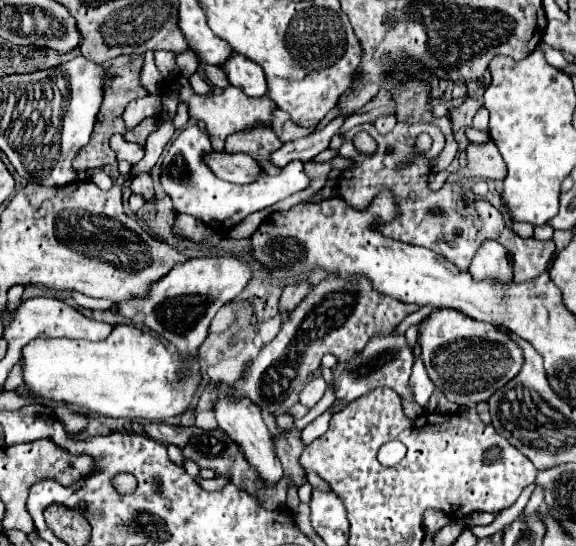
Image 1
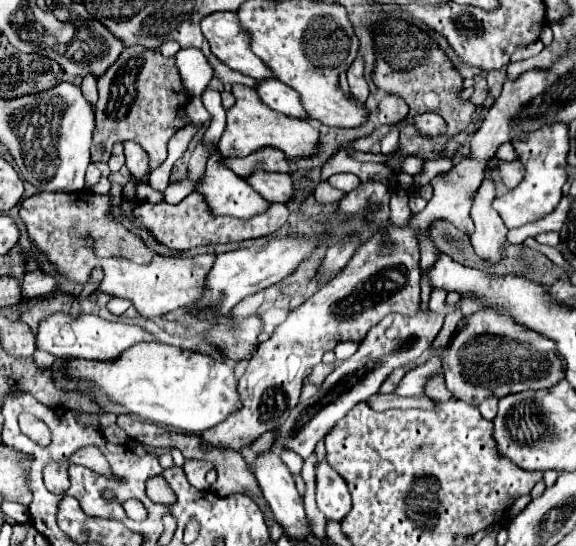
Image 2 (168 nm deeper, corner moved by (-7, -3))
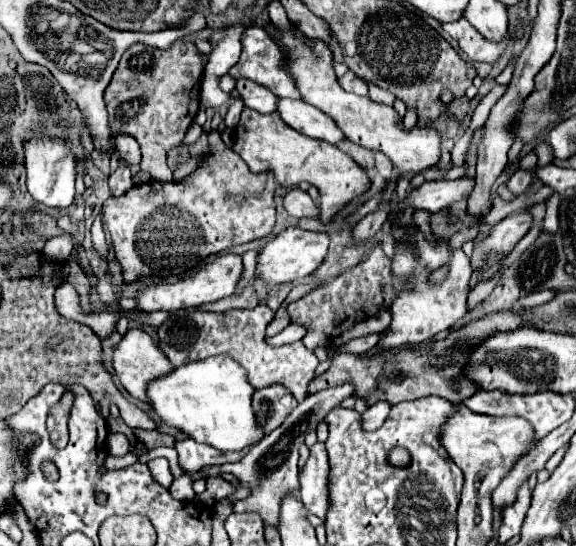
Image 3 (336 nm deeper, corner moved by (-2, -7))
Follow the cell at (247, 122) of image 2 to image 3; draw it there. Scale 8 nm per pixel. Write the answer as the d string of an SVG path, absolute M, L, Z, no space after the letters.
M250 107L242 109L240 121L234 129L234 153L238 153L252 173L276 173L276 181L284 189L296 187L300 181L314 185L320 193L322 203L322 223L328 225L352 199L366 193L372 185L368 173L358 167L358 163L340 151L336 145L322 143L300 131L294 131L290 125L282 123L278 113L262 115Z

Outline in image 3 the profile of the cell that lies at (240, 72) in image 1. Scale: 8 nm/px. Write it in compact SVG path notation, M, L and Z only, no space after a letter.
M280 99L278 113L286 123L290 123L292 129L326 141L326 143L340 143L346 139L346 135L340 131L340 127L334 123L332 117L322 113L318 107L306 103L306 101L292 101L292 99Z

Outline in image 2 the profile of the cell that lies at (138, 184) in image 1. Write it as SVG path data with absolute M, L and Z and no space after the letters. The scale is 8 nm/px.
M131 141L125 143L125 157L127 157L127 169L131 171L133 177L137 177L137 179L149 177L149 173L151 173L149 157L137 143L131 143Z

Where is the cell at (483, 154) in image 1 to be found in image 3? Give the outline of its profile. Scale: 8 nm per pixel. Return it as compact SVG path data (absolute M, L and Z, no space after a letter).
M518 169L518 171L510 177L510 181L508 181L508 189L510 189L514 195L522 195L534 181L536 181L536 179L534 179L534 175L532 175L530 171Z

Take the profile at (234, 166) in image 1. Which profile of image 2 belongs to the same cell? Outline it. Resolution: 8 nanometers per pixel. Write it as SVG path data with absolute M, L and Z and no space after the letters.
M253 171L245 179L259 195L267 201L287 203L293 195L293 179L287 173L269 173L269 171Z

